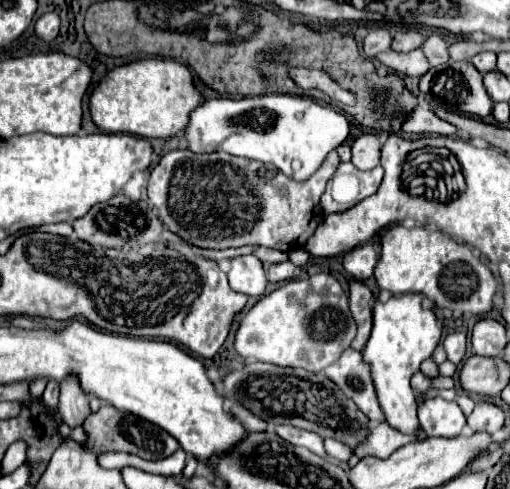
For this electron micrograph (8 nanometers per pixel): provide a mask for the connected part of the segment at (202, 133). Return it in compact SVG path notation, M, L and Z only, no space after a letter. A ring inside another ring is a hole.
M267 94L251 98L213 98L205 100L191 112L191 122L183 130L187 150L191 152L217 152L223 150L233 156L251 158L275 164L283 174L301 182L307 180L323 162L323 158L337 146L341 146L349 136L349 122L343 114L313 102L307 96L289 96L289 94Z

